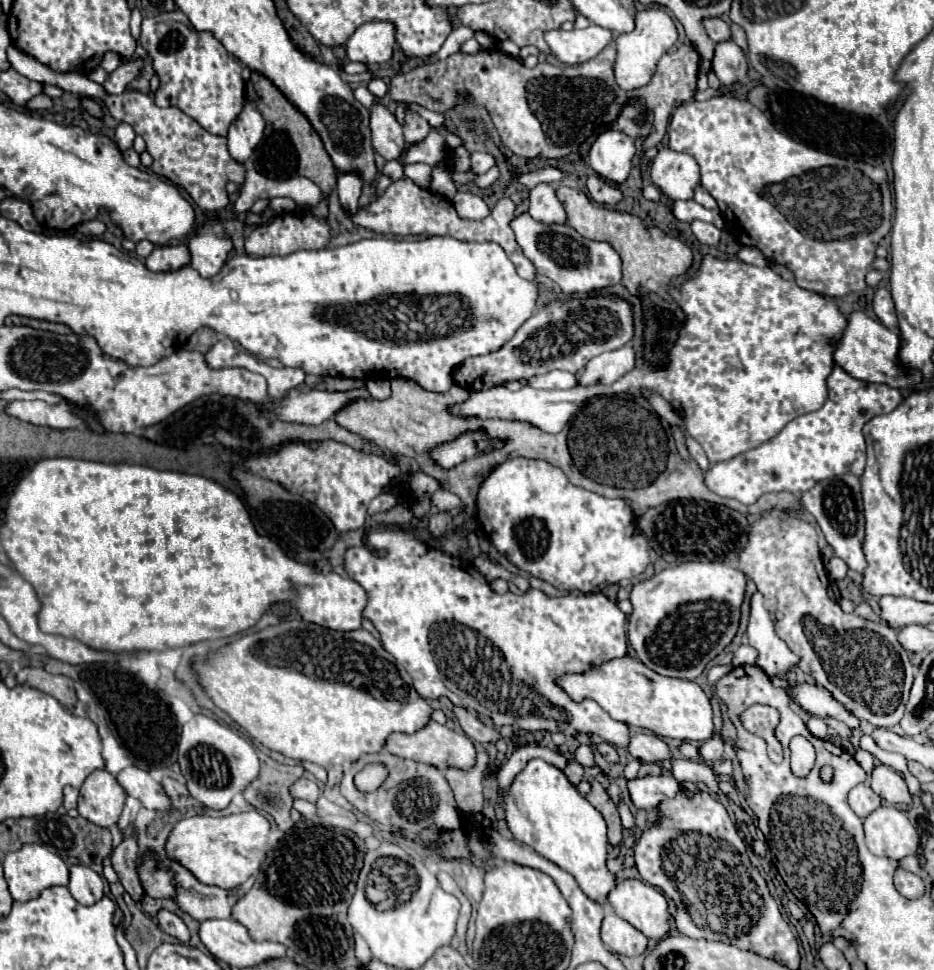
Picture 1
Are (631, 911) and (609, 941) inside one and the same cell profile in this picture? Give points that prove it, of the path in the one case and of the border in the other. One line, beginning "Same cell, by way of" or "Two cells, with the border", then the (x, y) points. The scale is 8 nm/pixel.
Two cells, with the border (610, 911), (613, 911), (618, 917), (625, 919), (630, 925), (636, 927), (651, 942)

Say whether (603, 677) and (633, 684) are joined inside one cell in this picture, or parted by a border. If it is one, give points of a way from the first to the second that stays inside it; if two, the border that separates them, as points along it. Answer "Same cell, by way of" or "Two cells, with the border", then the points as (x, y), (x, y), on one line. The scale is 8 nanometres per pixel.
Same cell, by way of (618, 687)

